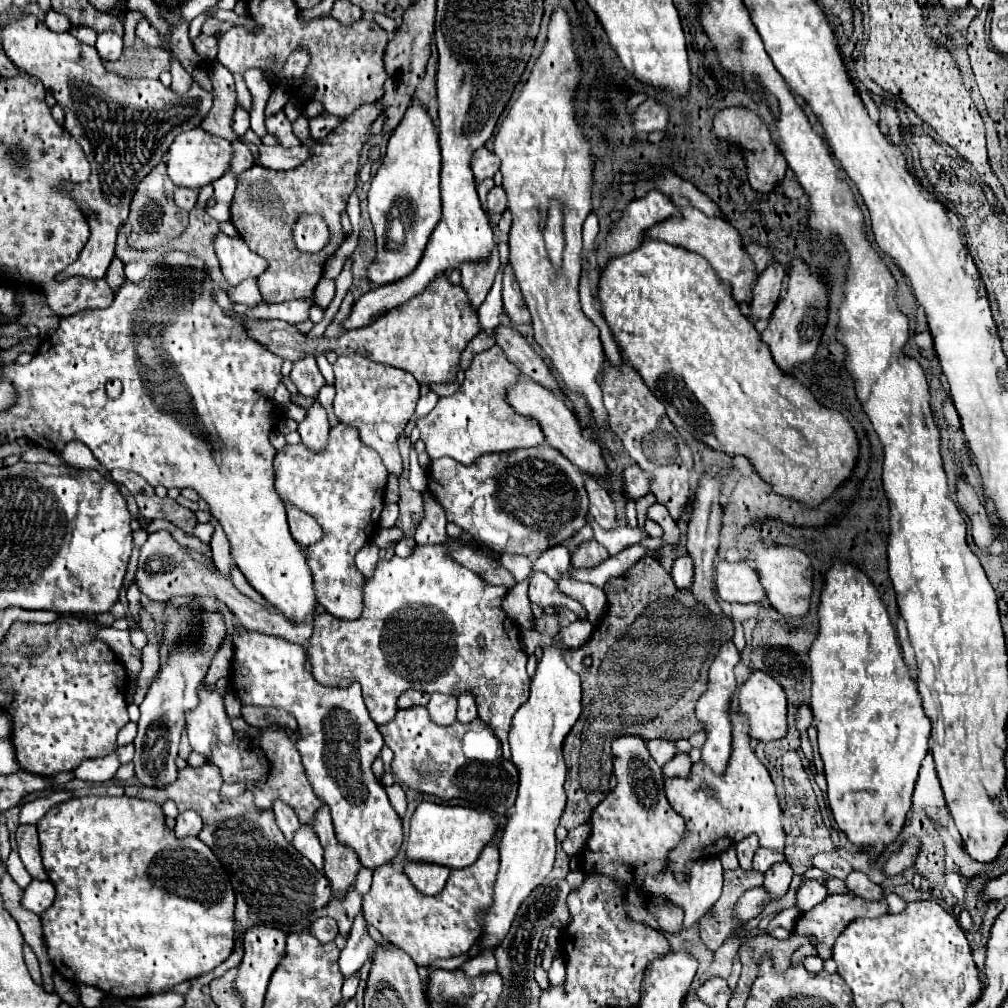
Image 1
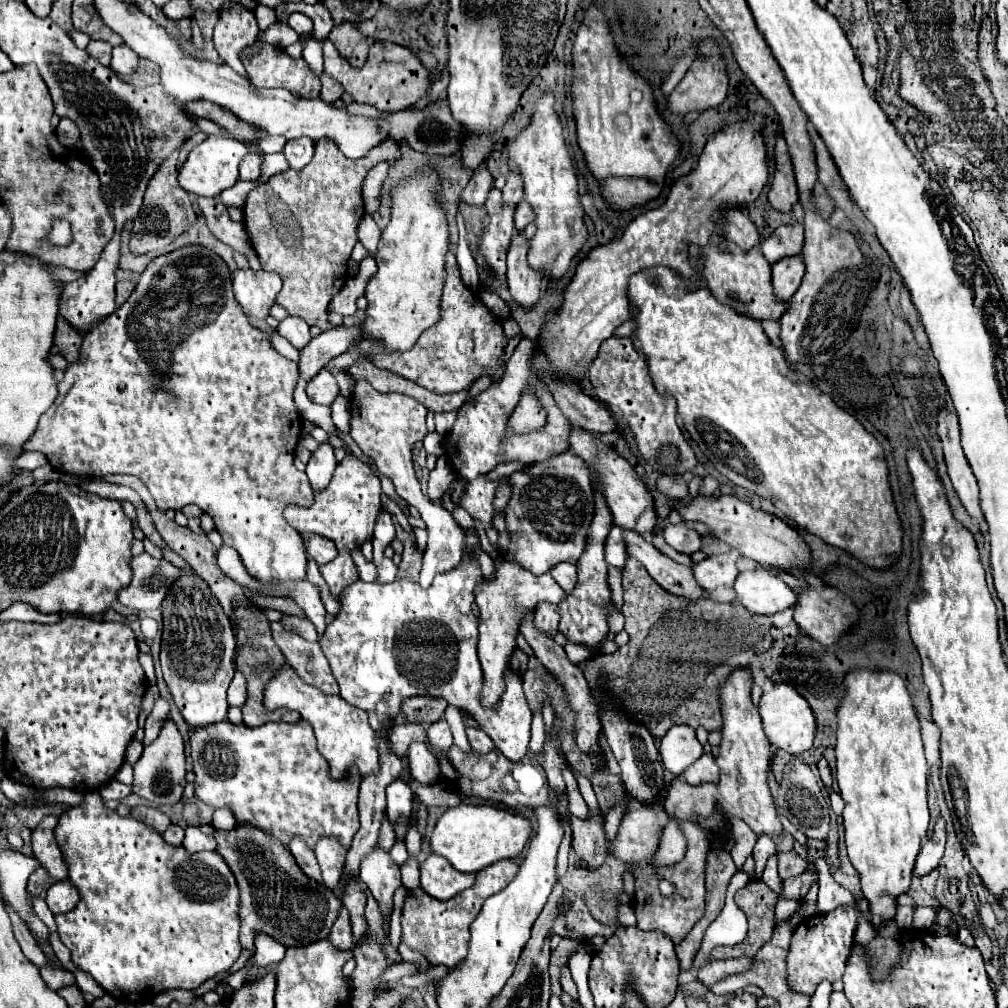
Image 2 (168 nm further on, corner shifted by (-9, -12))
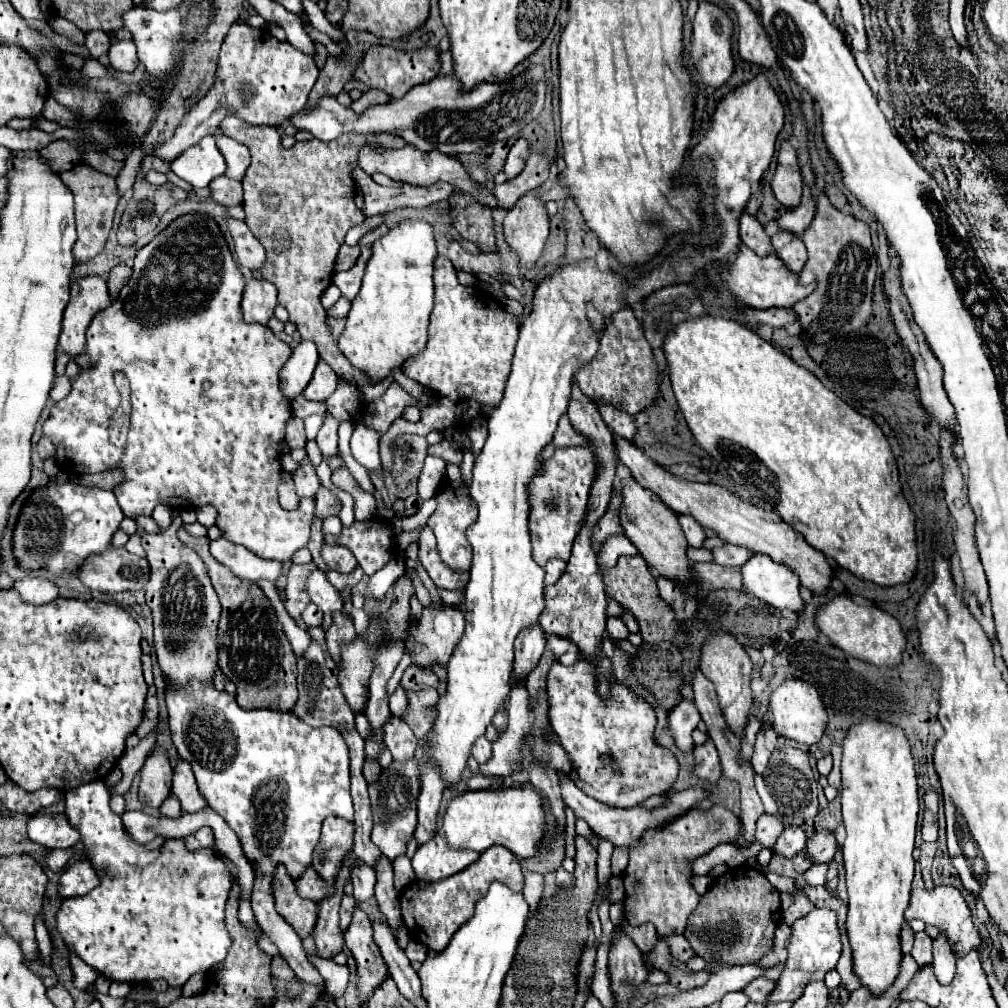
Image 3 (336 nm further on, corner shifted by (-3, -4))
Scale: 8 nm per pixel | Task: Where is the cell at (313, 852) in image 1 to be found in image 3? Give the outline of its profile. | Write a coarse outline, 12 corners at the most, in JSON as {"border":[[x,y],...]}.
{"border":[[336,816],[322,824],[312,866],[334,884],[352,850],[354,824]]}

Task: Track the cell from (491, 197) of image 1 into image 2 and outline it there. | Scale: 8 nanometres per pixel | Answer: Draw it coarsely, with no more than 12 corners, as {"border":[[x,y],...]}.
{"border":[[510,170],[502,196],[508,204],[524,198],[522,178]]}

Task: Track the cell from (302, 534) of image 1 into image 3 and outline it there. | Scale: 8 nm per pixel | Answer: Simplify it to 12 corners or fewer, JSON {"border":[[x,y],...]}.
{"border":[[322,544],[320,550],[330,570],[348,574],[356,558],[342,544]]}

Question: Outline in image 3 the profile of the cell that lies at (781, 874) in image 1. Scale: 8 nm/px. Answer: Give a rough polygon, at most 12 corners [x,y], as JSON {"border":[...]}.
{"border":[[786,826],[774,852],[792,858],[804,850],[804,832]]}

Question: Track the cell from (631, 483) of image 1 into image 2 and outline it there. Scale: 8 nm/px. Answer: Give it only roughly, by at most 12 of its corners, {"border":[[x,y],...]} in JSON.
{"border":[[662,476],[656,486],[668,498],[688,498],[680,476]]}

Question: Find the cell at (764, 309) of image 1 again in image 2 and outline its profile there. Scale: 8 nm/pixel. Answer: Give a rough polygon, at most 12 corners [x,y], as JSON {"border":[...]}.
{"border":[[786,256],[772,264],[772,284],[780,298],[792,298],[804,276],[804,258]]}

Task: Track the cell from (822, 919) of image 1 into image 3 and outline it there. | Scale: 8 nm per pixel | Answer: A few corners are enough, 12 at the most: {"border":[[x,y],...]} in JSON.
{"border":[[814,908],[792,924],[788,960],[764,1004],[796,1000],[836,968],[838,916]]}

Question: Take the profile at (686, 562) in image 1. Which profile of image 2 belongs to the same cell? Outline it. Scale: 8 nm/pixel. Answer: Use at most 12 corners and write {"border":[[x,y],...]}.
{"border":[[714,554],[694,566],[706,592],[732,586],[740,554]]}

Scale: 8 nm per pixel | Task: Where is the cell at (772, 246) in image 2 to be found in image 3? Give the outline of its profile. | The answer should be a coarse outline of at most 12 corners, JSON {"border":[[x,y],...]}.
{"border":[[804,188],[798,208],[788,208],[778,230],[800,236],[814,218],[814,200]]}

